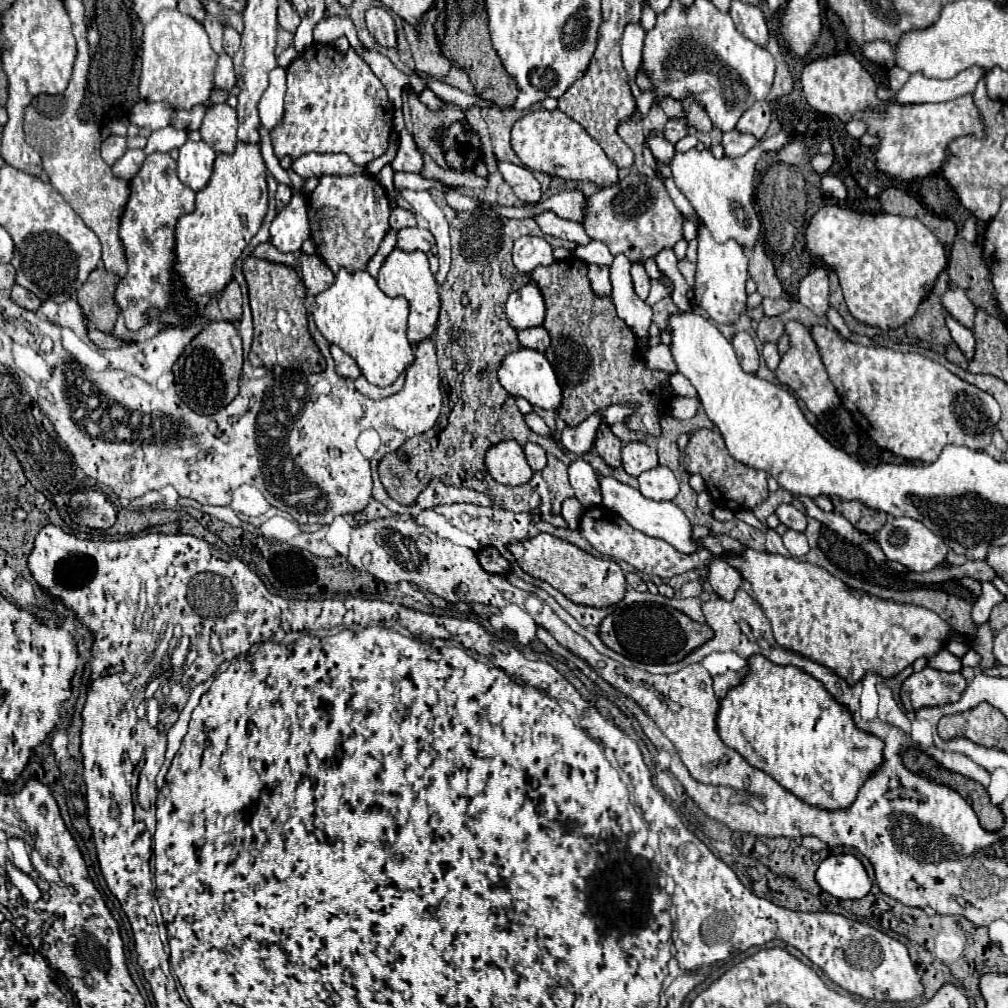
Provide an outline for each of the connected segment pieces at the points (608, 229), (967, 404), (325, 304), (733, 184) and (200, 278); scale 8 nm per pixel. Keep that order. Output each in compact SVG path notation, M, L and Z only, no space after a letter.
M627 174L617 184L591 194L583 228L593 240L603 242L611 254L623 252L631 262L645 262L655 258L663 248L673 248L683 240L683 222L685 218L669 198L659 174Z
M819 324L811 328L811 336L843 406L879 448L905 460L929 464L937 460L947 444L983 450L991 442L991 434L999 422L999 404L991 394L957 378L945 366L919 354L847 342L837 332Z
M345 268L335 276L333 286L315 296L317 310L313 318L317 330L331 342L349 354L361 368L363 376L377 386L391 386L401 372L413 362L413 348L407 340L407 316L409 304L403 296L385 296L377 280L367 272L349 272Z
M781 128L777 134L763 138L755 148L751 148L745 156L739 158L721 158L717 160L707 148L705 150L689 150L689 152L675 152L671 158L671 170L673 180L677 188L687 196L687 200L693 204L697 214L701 216L703 224L709 228L713 238L717 242L737 240L741 246L753 246L759 236L759 218L753 208L753 174L755 174L755 162L765 152L779 152L787 142L791 134Z
M237 142L233 154L217 154L209 184L197 192L197 206L177 222L175 272L181 276L187 298L205 306L233 278L233 264L257 234L267 214L267 166L259 144Z

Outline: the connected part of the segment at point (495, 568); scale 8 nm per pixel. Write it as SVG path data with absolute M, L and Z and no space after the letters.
M485 546L477 550L477 560L489 574L507 574L509 572L509 562L491 546Z

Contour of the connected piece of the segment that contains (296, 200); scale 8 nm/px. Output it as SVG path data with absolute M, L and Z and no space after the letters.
M293 190L291 202L277 214L271 224L271 244L281 252L297 252L307 238L307 198L301 194L301 190Z

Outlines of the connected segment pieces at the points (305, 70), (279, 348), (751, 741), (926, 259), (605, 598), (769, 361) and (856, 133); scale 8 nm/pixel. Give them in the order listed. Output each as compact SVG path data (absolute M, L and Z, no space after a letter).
M313 44L309 50L299 54L287 68L287 94L283 120L271 130L271 144L277 158L291 156L297 160L301 154L347 154L355 164L367 166L375 158L383 156L389 146L393 130L393 104L387 98L385 86L371 72L371 68L355 54L353 48L345 56L337 52L333 44Z
M245 258L243 260L243 274L249 286L249 300L253 310L253 326L255 338L249 352L249 362L253 366L271 368L275 364L283 368L301 370L305 374L319 374L325 370L325 358L321 356L307 322L307 308L305 296L307 288L301 280L297 268L265 262L261 258Z
M753 654L753 658L749 658L747 662L747 676L739 686L729 688L725 698L719 700L715 720L719 738L729 748L737 750L753 768L769 774L803 802L825 810L851 806L861 784L881 764L883 742L873 734L857 730L851 712L845 706L837 704L833 696L823 688L823 684L803 670L795 666L777 666L761 654Z
M823 206L813 214L805 232L805 250L813 260L819 260L825 270L835 270L851 316L867 326L883 330L899 328L909 322L909 318L917 312L917 306L925 300L925 294L933 288L933 282L937 282L937 274L941 274L941 270L949 264L945 246L941 246L937 236L917 218L869 214L843 206Z
M539 534L531 540L515 542L509 546L509 552L515 556L517 564L531 574L533 578L549 582L553 588L557 588L561 594L565 594L575 604L585 604L593 608L607 608L611 604L617 604L625 596L625 576L617 562L595 558L589 552L555 538L551 534Z
M765 344L763 346L763 360L765 360L765 364L767 364L769 370L773 370L773 372L777 370L779 360L781 360L781 356L777 352L777 344Z
M851 120L851 122L847 122L847 124L845 124L845 130L847 130L847 134L851 134L853 138L861 138L861 136L867 134L867 126L865 126L863 120Z

